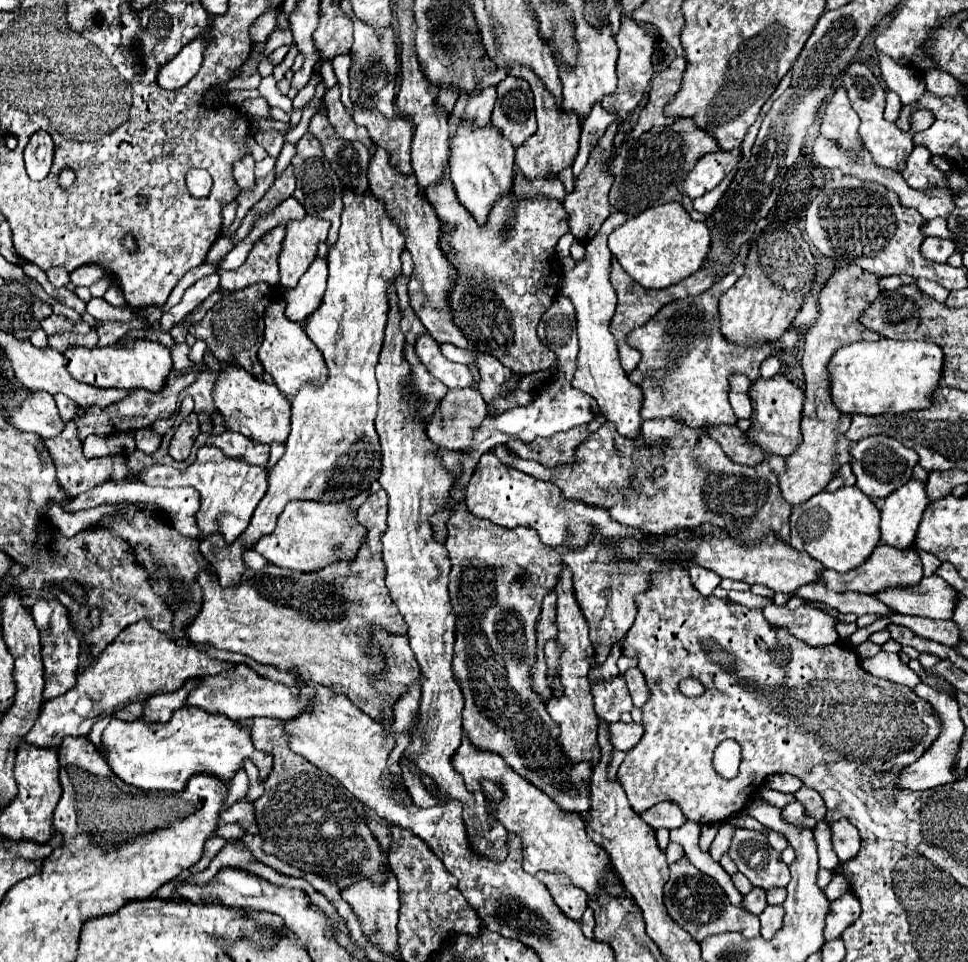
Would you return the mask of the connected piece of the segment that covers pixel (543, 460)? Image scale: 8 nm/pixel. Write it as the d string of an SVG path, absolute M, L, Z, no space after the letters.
M575 427L567 433L559 433L549 439L535 439L535 443L529 445L509 443L509 449L519 451L519 457L533 459L543 467L555 467L559 463L569 463L573 459L575 447L579 447L579 443L587 439L587 435L587 427Z

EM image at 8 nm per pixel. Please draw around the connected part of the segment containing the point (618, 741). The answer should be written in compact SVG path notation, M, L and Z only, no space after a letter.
M617 721L613 725L609 725L609 737L615 749L619 751L629 751L637 745L637 741L643 735L643 725L641 723L623 723Z

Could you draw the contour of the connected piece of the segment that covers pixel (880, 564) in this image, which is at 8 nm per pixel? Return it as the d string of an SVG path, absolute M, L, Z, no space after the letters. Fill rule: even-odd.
M877 545L875 551L871 553L871 557L861 563L859 567L847 571L847 573L837 573L837 571L825 571L823 581L827 587L831 587L833 591L859 591L859 593L867 593L867 595L875 595L879 591L885 591L889 587L913 587L919 585L923 577L923 569L921 569L921 559L917 555L915 549L907 549L907 551L895 551L893 547L887 545Z

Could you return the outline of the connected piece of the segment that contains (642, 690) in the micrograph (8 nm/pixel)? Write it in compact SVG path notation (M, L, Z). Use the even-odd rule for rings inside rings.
M629 669L623 673L623 679L629 687L629 693L633 697L633 705L635 707L643 707L649 699L649 687L645 685L645 677L639 669Z

